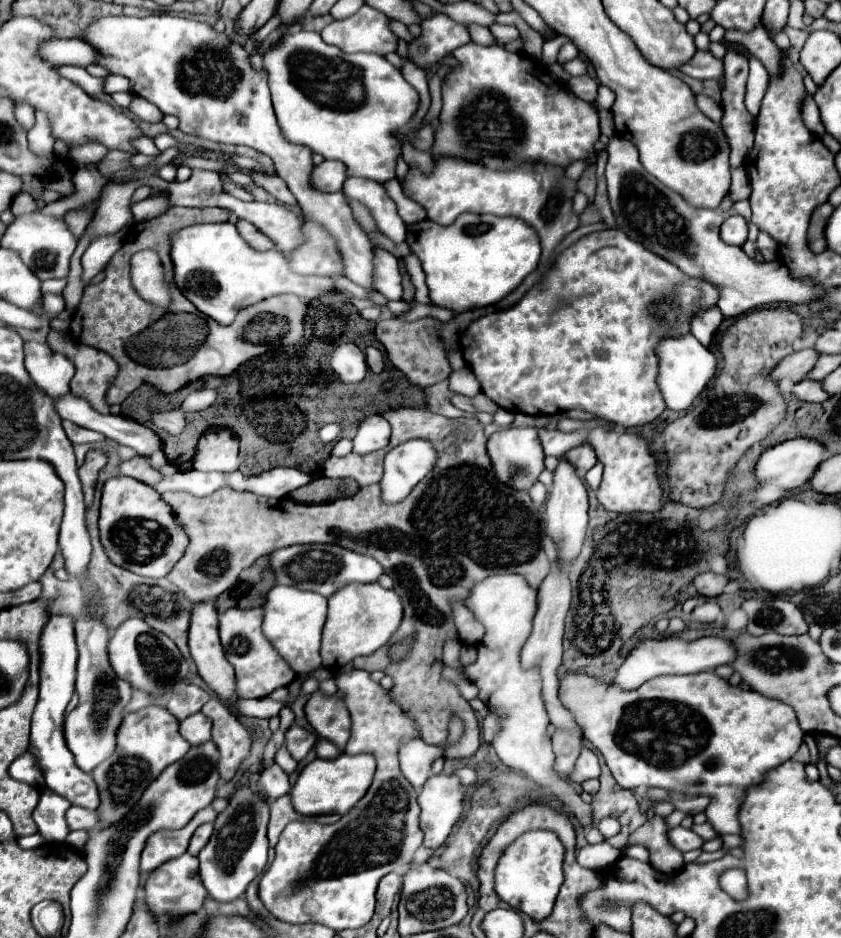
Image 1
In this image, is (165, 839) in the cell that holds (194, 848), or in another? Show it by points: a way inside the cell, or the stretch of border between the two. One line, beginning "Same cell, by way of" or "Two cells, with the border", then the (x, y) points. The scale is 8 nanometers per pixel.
Two cells, with the border (187, 851), (190, 840), (194, 835), (194, 832), (202, 824), (208, 822), (214, 823)

